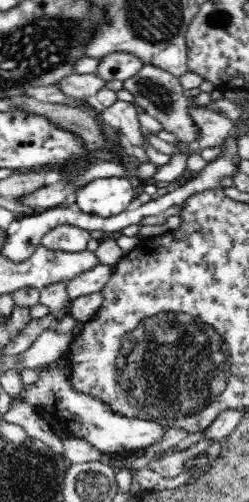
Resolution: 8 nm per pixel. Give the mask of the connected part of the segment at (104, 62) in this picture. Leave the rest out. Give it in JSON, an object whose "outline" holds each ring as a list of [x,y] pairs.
{"outline":[[[111,52],[99,59],[95,68],[95,75],[99,75],[105,82],[109,80],[122,80],[133,77],[137,70],[141,70],[144,62],[135,55],[127,52]]]}

